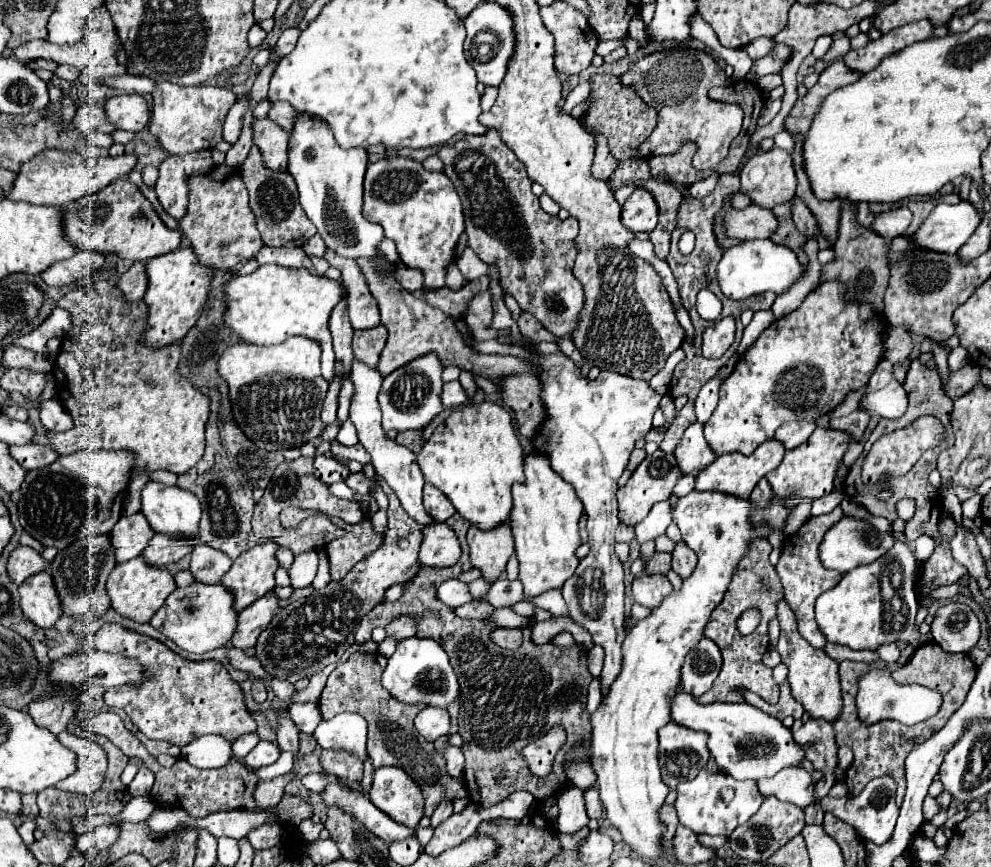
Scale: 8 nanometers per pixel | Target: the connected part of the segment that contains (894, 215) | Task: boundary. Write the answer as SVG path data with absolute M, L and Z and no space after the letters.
M897 208L897 210L889 210L889 212L881 212L875 222L871 224L871 230L875 234L881 234L887 242L891 242L893 238L901 236L907 226L911 224L911 210L909 208Z

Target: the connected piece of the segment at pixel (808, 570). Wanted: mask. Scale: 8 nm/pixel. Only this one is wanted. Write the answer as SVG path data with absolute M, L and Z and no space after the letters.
M837 506L837 508L835 508L833 512L829 512L829 514L811 516L795 534L791 534L791 536L785 538L781 558L779 558L777 566L775 566L775 570L777 570L779 578L781 578L783 598L787 600L787 604L791 606L791 610L793 610L795 616L797 616L799 632L803 634L803 638L805 638L813 648L823 648L823 646L825 646L825 638L819 634L819 628L817 628L817 622L815 622L815 614L813 614L815 600L817 600L819 594L823 594L825 590L833 588L833 586L843 578L841 572L823 568L823 564L821 564L821 560L819 560L819 544L821 544L825 532L827 532L831 526L835 526L835 522L839 522L841 518L843 518L841 506Z

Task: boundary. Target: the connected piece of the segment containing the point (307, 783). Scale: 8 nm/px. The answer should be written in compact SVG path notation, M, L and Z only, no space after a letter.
M309 773L301 778L301 782L309 792L315 792L315 794L323 794L323 790L327 788L327 780L320 773Z

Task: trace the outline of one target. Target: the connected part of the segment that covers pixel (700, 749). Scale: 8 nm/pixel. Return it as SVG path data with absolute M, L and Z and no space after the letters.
M675 722L659 730L659 764L663 782L673 790L677 784L695 778L707 766L707 734L687 730Z

